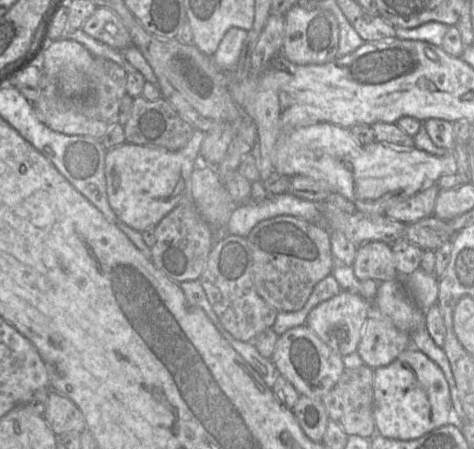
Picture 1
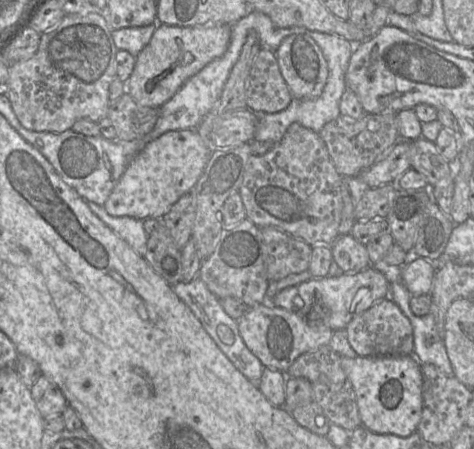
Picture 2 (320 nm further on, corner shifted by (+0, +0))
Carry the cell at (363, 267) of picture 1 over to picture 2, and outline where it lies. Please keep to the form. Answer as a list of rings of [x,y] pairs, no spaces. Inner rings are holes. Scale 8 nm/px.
[[[350,234],[339,235],[330,248],[334,261],[344,273],[358,272],[371,265],[366,246]]]

